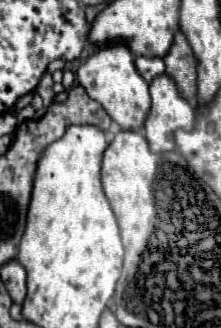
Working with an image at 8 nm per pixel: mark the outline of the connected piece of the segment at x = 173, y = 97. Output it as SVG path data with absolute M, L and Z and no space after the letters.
M159 75L149 85L151 109L145 119L145 139L153 153L175 151L173 133L177 129L191 131L195 125L195 109L179 95L175 83L167 75Z

